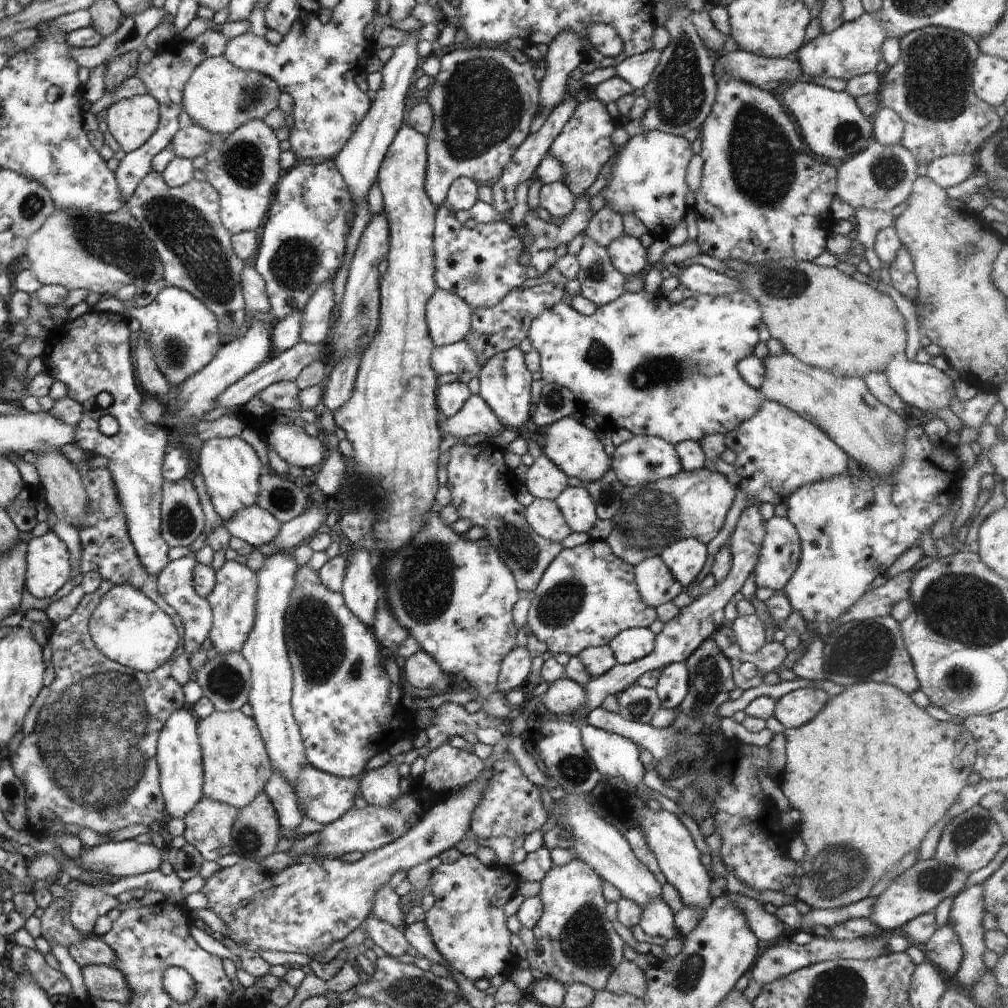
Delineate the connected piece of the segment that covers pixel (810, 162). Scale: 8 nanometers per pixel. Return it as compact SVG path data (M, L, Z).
M731 75L716 77L717 95L711 108L710 114L703 122L702 150L703 175L702 184L697 194L695 194L694 209L699 217L696 224L698 226L698 236L695 240L700 245L702 253L708 254L720 260L743 260L748 263L760 263L762 261L777 261L778 259L793 258L797 261L813 261L827 250L828 237L833 233L832 228L837 220L832 217L830 203L836 196L837 166L835 163L820 160L813 156L808 150L803 138L796 132L796 126L786 115L780 102L774 94L757 86L742 82Z

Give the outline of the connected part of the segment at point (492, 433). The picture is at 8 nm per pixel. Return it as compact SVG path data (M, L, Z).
M470 395L454 416L440 418L439 427L443 438L448 435L462 438L486 434L487 443L494 445L493 438L502 432L504 426L480 395Z

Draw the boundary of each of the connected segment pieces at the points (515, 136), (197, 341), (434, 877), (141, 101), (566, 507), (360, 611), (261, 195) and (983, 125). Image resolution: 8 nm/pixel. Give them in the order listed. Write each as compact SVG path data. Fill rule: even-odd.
M471 46L448 52L440 58L440 74L432 80L428 104L434 114L434 122L427 134L426 194L435 207L445 204L451 184L460 177L470 177L478 184L500 178L511 162L516 149L531 134L530 124L541 110L539 82L534 79L535 63L517 62L507 47Z
M166 286L146 306L135 307L131 300L121 302L114 296L103 296L96 312L110 312L137 318L140 337L152 349L154 362L171 385L182 384L188 377L200 372L216 356L222 346L216 316L188 291Z
M462 855L456 862L453 863L441 863L436 870L431 874L429 880L430 893L434 895L435 903L425 912L424 924L429 928L433 943L435 944L436 950L443 956L445 962L452 968L452 970L457 973L463 974L467 979L471 981L480 980L480 978L491 979L496 974L506 975L506 966L512 958L512 953L510 951L510 935L511 932L508 931L506 927L506 915L504 914L504 905L513 897L517 892L517 885L520 880L516 876L515 872L506 868L504 866L484 866L476 855Z
M148 94L118 99L105 110L105 118L121 150L129 153L142 147L156 132L159 104Z
M585 486L566 487L555 501L573 532L588 533L598 522L594 501Z
M368 549L352 550L340 592L348 610L367 627L375 623L379 605L379 582L374 558Z
M251 120L229 133L219 148L219 156L207 161L202 171L206 174L206 181L218 191L220 220L232 235L255 231L267 216L277 182L282 176L278 163L281 152L279 141L263 120Z
M930 25L929 27L924 27L915 30L914 32L905 34L899 40L899 45L902 54L900 55L898 62L892 68L889 68L888 74L886 74L886 78L884 78L884 85L878 91L878 99L880 100L881 107L892 109L894 112L896 112L896 114L898 114L905 124L905 131L900 144L902 144L904 148L907 148L911 152L911 155L915 158L917 164L928 164L935 158L948 156L951 154L976 154L978 150L984 145L984 142L1004 126L1002 123L1002 117L1000 117L999 114L995 111L995 107L989 105L987 102L984 102L979 96L976 96L976 93L974 92L972 81L973 72L975 70L974 63L977 59L977 56L980 54L978 43L963 32Z

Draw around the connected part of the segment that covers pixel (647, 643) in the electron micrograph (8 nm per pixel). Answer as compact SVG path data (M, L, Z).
M636 627L619 632L610 642L616 660L628 664L648 656L654 650L656 635L646 627Z

